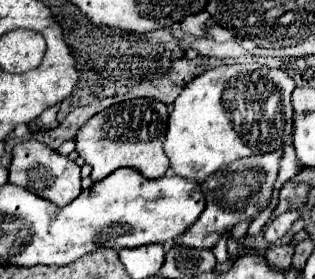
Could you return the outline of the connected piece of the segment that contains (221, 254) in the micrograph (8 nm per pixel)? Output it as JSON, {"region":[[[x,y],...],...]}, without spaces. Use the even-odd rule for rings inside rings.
{"region":[[[222,237],[218,243],[216,244],[216,246],[214,246],[214,248],[212,249],[212,252],[215,255],[216,258],[216,262],[219,263],[223,263],[227,260],[229,260],[230,255],[228,253],[228,249],[227,249],[227,242],[228,242],[228,238],[227,237]]]}

